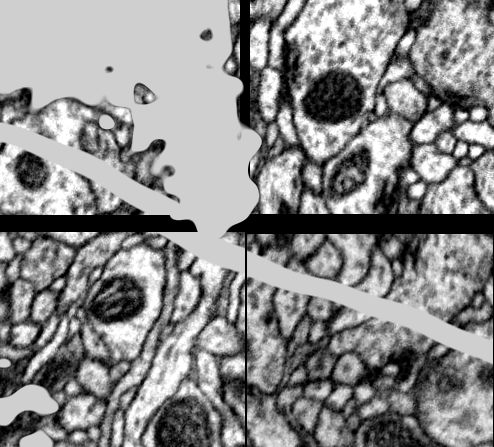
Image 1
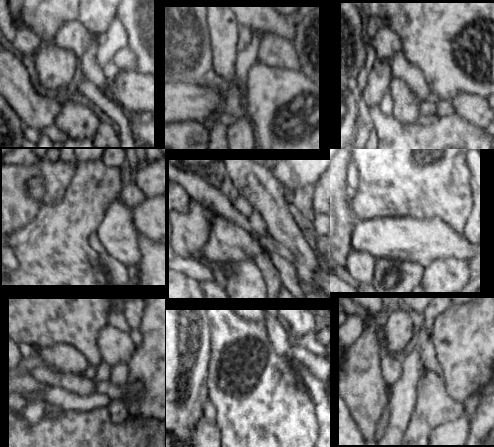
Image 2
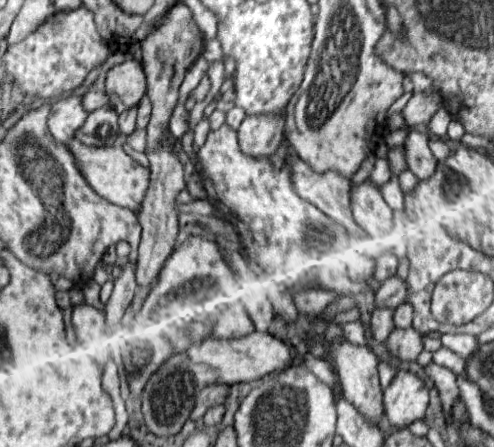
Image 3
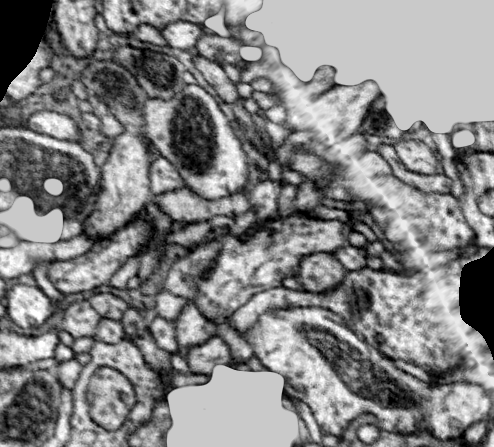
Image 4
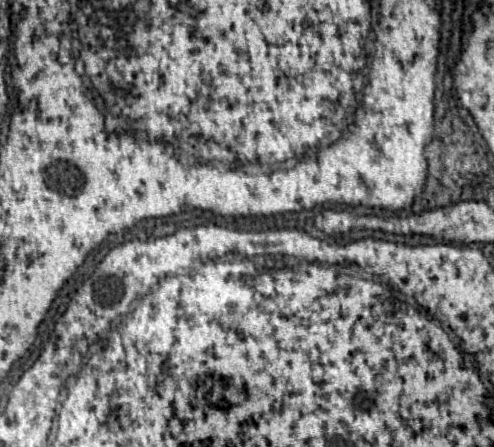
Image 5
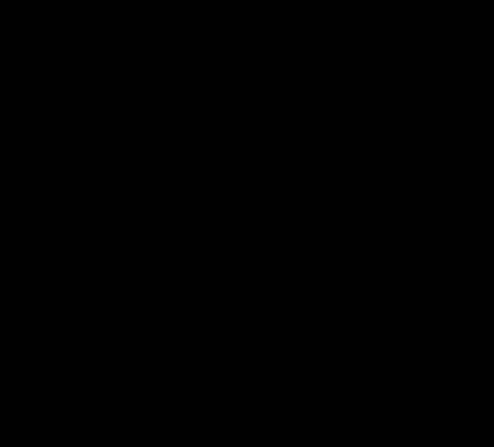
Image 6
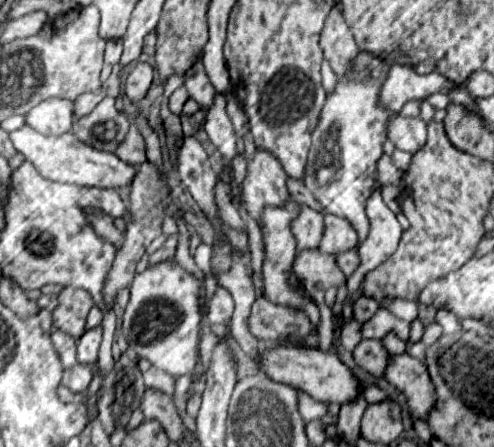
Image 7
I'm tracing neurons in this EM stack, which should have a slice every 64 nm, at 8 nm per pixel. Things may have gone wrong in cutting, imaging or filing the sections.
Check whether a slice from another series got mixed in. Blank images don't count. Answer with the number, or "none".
5

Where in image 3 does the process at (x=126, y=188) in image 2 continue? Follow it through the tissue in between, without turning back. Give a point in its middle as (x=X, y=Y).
(x=386, y=268)

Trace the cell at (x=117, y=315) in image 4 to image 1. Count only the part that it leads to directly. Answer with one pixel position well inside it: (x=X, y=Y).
(x=287, y=398)

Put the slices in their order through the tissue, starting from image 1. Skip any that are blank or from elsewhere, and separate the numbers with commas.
1, 7, 2, 4, 3

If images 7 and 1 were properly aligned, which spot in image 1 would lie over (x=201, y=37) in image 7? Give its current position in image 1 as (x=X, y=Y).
(x=273, y=11)

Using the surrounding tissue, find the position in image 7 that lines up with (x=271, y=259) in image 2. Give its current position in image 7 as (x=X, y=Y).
(x=233, y=195)

